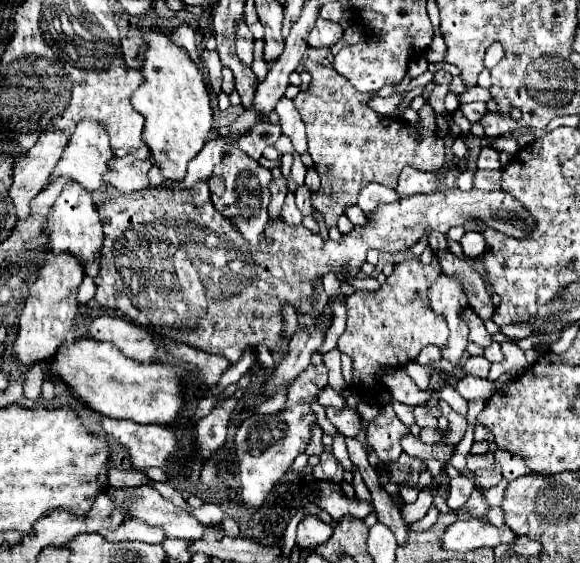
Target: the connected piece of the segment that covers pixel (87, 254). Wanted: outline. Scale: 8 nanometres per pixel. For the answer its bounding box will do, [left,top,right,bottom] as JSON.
[48,183,104,267]

